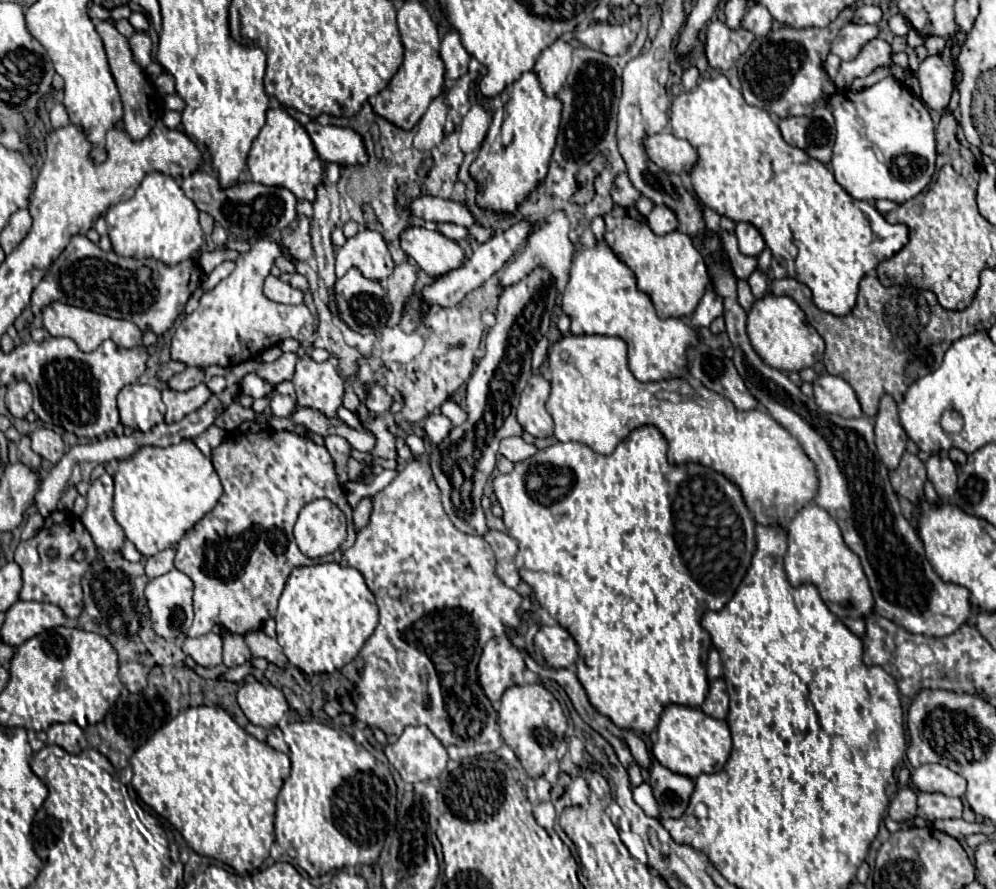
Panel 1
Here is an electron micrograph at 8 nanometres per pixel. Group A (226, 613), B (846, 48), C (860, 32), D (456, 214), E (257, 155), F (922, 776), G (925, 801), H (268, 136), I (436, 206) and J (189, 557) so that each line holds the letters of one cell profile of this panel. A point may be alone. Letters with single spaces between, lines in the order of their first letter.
A J
B C
D I
E H
F
G

